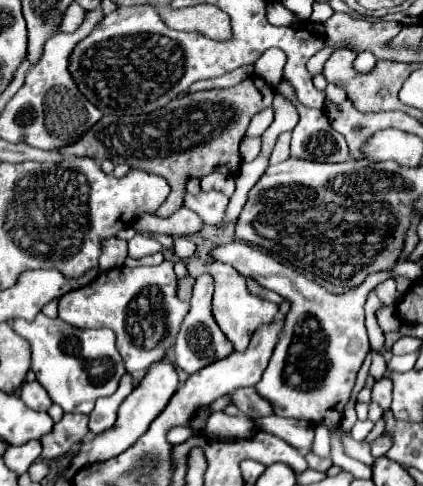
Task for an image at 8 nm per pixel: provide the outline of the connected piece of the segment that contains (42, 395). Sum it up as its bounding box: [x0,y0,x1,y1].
[20,382,52,410]

